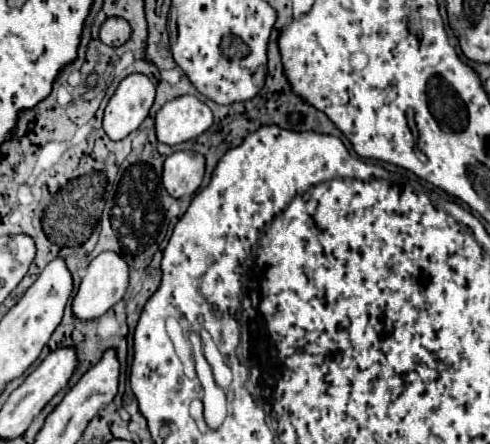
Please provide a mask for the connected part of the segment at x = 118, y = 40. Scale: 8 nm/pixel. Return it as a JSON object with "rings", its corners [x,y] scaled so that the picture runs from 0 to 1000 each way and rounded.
{"rings":[[[218,41],[202,68],[202,86],[218,104],[251,104],[267,86],[267,54],[255,41]]]}

